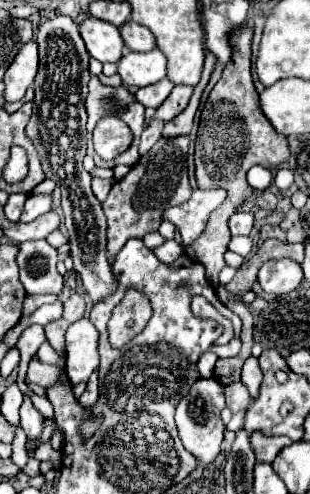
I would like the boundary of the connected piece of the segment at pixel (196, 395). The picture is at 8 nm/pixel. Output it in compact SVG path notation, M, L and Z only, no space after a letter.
M201 378L197 380L185 398L181 398L177 412L175 412L175 422L179 430L179 438L183 446L203 464L211 464L219 456L219 448L223 442L223 420L221 420L221 410L225 408L225 396L223 396L223 384L215 378Z

